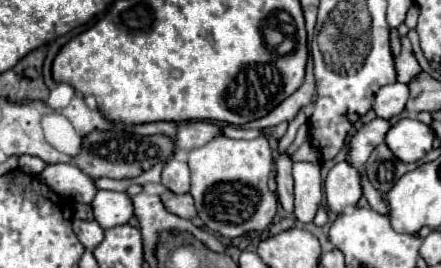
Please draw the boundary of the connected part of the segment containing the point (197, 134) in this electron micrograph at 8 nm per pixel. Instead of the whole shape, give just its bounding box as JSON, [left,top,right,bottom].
[172,122,220,150]

